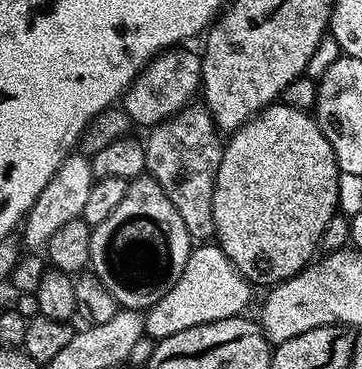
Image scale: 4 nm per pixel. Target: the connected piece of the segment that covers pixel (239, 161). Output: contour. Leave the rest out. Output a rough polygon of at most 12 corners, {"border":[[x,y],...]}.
{"border":[[316,117],[224,147],[215,242],[254,287],[314,261],[343,189]]}

